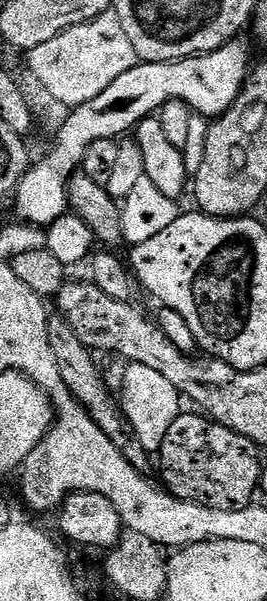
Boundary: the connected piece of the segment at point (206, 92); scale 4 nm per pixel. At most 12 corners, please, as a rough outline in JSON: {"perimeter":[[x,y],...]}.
{"perimeter":[[235,40],[179,62],[139,61],[67,113],[18,183],[17,217],[48,228],[96,140],[173,98],[216,119],[251,66]]}

